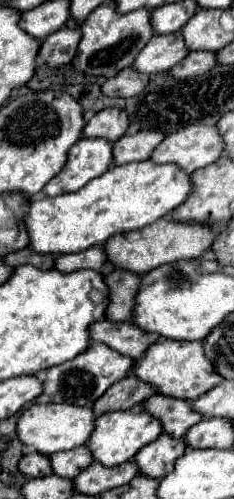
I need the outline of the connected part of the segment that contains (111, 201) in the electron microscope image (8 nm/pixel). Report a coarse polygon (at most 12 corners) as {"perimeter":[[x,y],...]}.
{"perimeter":[[177,164],[113,166],[31,202],[29,246],[71,254],[185,202]]}

